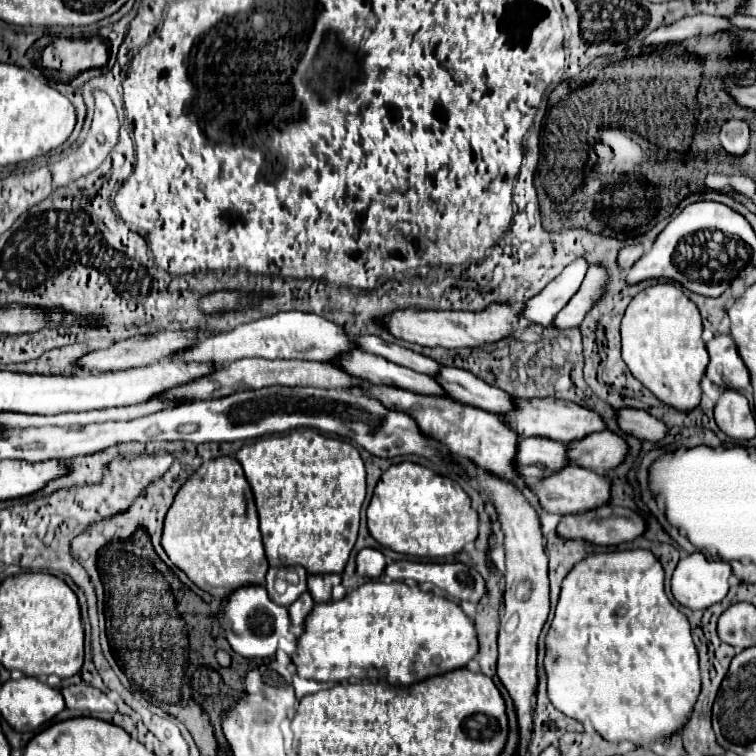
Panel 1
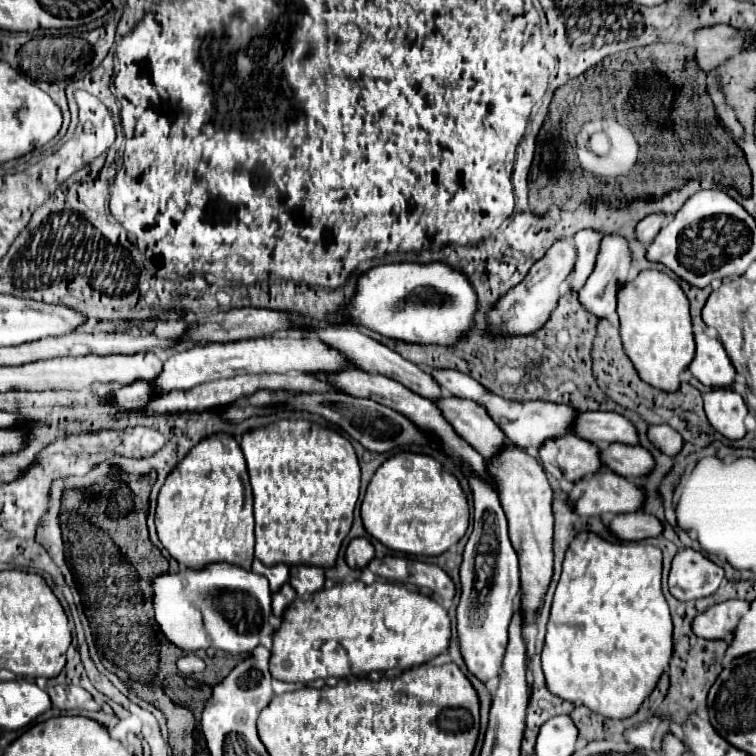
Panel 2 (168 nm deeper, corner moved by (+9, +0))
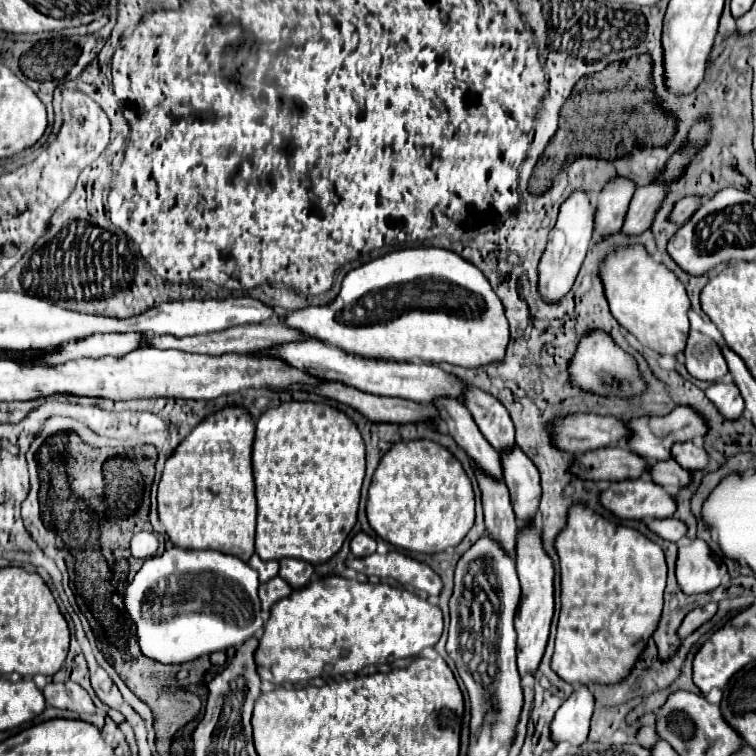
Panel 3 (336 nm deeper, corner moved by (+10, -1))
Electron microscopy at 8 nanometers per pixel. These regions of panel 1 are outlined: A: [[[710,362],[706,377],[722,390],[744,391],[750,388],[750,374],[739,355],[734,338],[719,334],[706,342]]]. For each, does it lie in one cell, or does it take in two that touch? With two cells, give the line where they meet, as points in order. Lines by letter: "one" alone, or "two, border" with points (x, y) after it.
A: one

